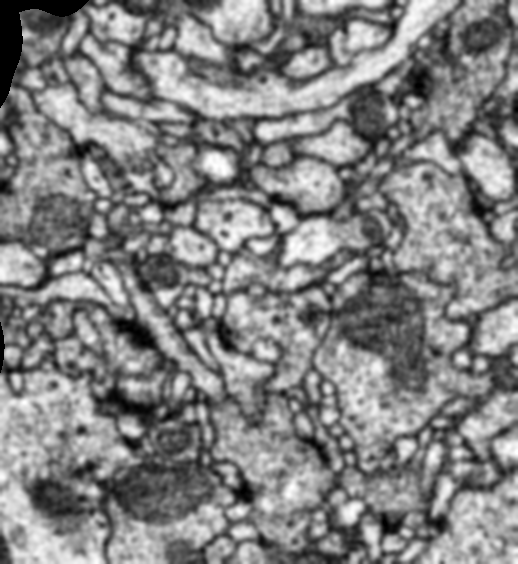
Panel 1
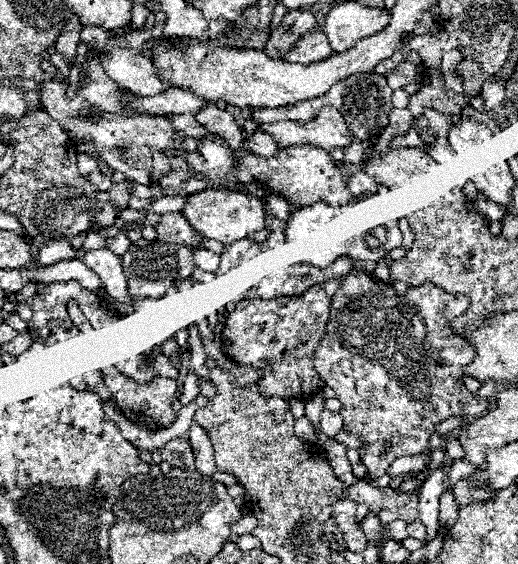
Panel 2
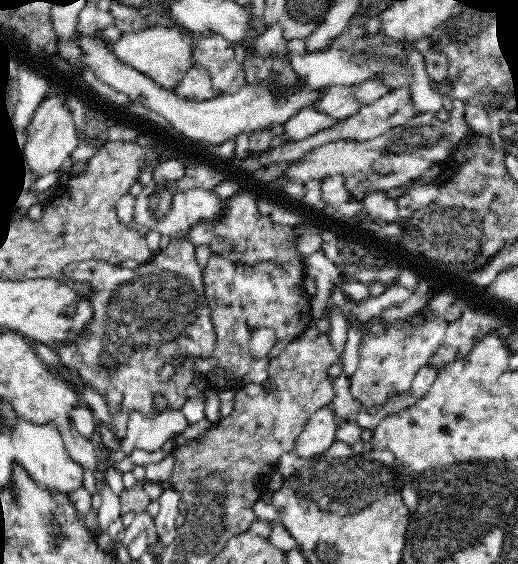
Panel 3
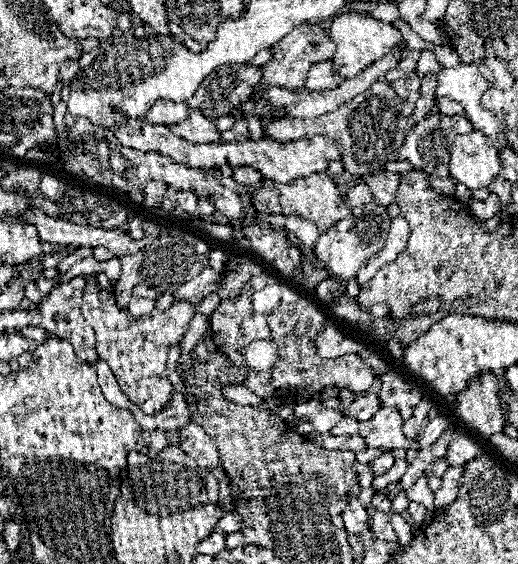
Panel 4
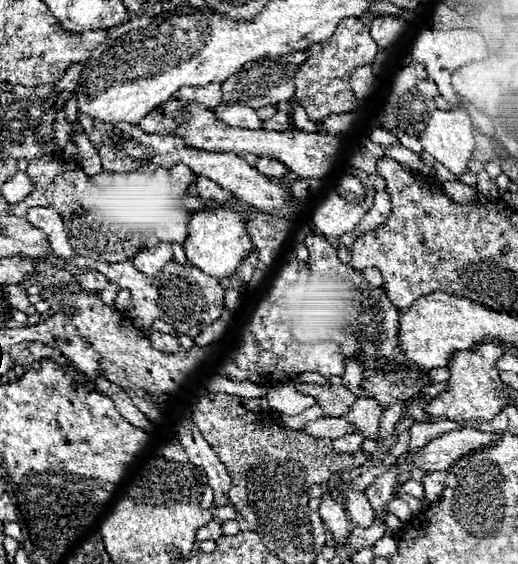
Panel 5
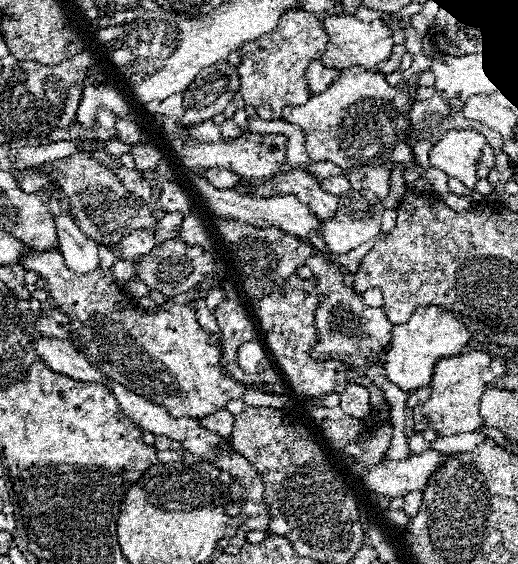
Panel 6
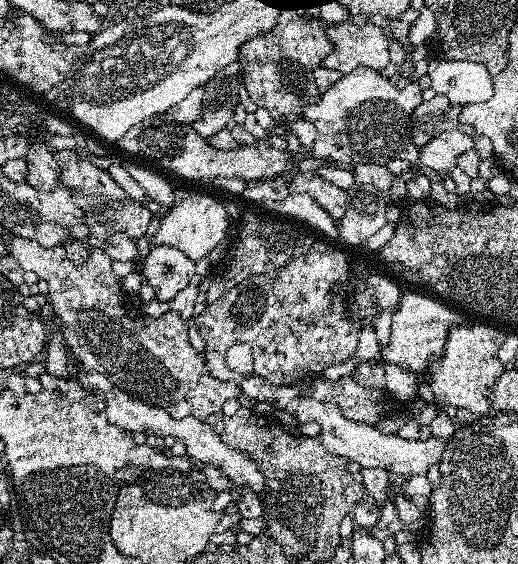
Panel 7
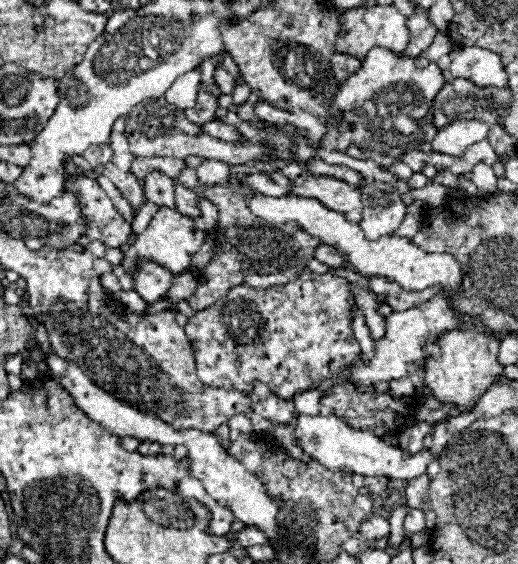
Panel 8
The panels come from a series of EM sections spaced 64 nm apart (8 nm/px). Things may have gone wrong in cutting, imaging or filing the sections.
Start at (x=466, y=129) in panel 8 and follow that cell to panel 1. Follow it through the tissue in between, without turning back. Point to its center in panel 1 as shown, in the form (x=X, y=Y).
(x=484, y=160)

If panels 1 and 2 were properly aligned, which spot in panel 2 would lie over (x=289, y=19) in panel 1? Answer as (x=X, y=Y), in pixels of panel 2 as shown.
(x=282, y=5)

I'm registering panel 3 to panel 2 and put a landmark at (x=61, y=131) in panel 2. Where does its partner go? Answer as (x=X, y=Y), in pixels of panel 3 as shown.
(x=458, y=150)

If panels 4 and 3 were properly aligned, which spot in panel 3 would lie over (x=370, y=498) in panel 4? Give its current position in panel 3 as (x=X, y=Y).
(x=152, y=503)

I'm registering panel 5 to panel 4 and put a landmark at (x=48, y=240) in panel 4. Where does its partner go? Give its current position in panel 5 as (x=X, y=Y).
(x=46, y=268)

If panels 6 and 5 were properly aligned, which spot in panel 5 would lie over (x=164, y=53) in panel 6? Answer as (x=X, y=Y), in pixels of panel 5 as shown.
(x=201, y=39)

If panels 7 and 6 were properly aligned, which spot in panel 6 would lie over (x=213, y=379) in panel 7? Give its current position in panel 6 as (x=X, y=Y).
(x=222, y=377)

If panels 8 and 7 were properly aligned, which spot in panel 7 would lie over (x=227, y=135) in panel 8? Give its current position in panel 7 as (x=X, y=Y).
(x=235, y=148)

